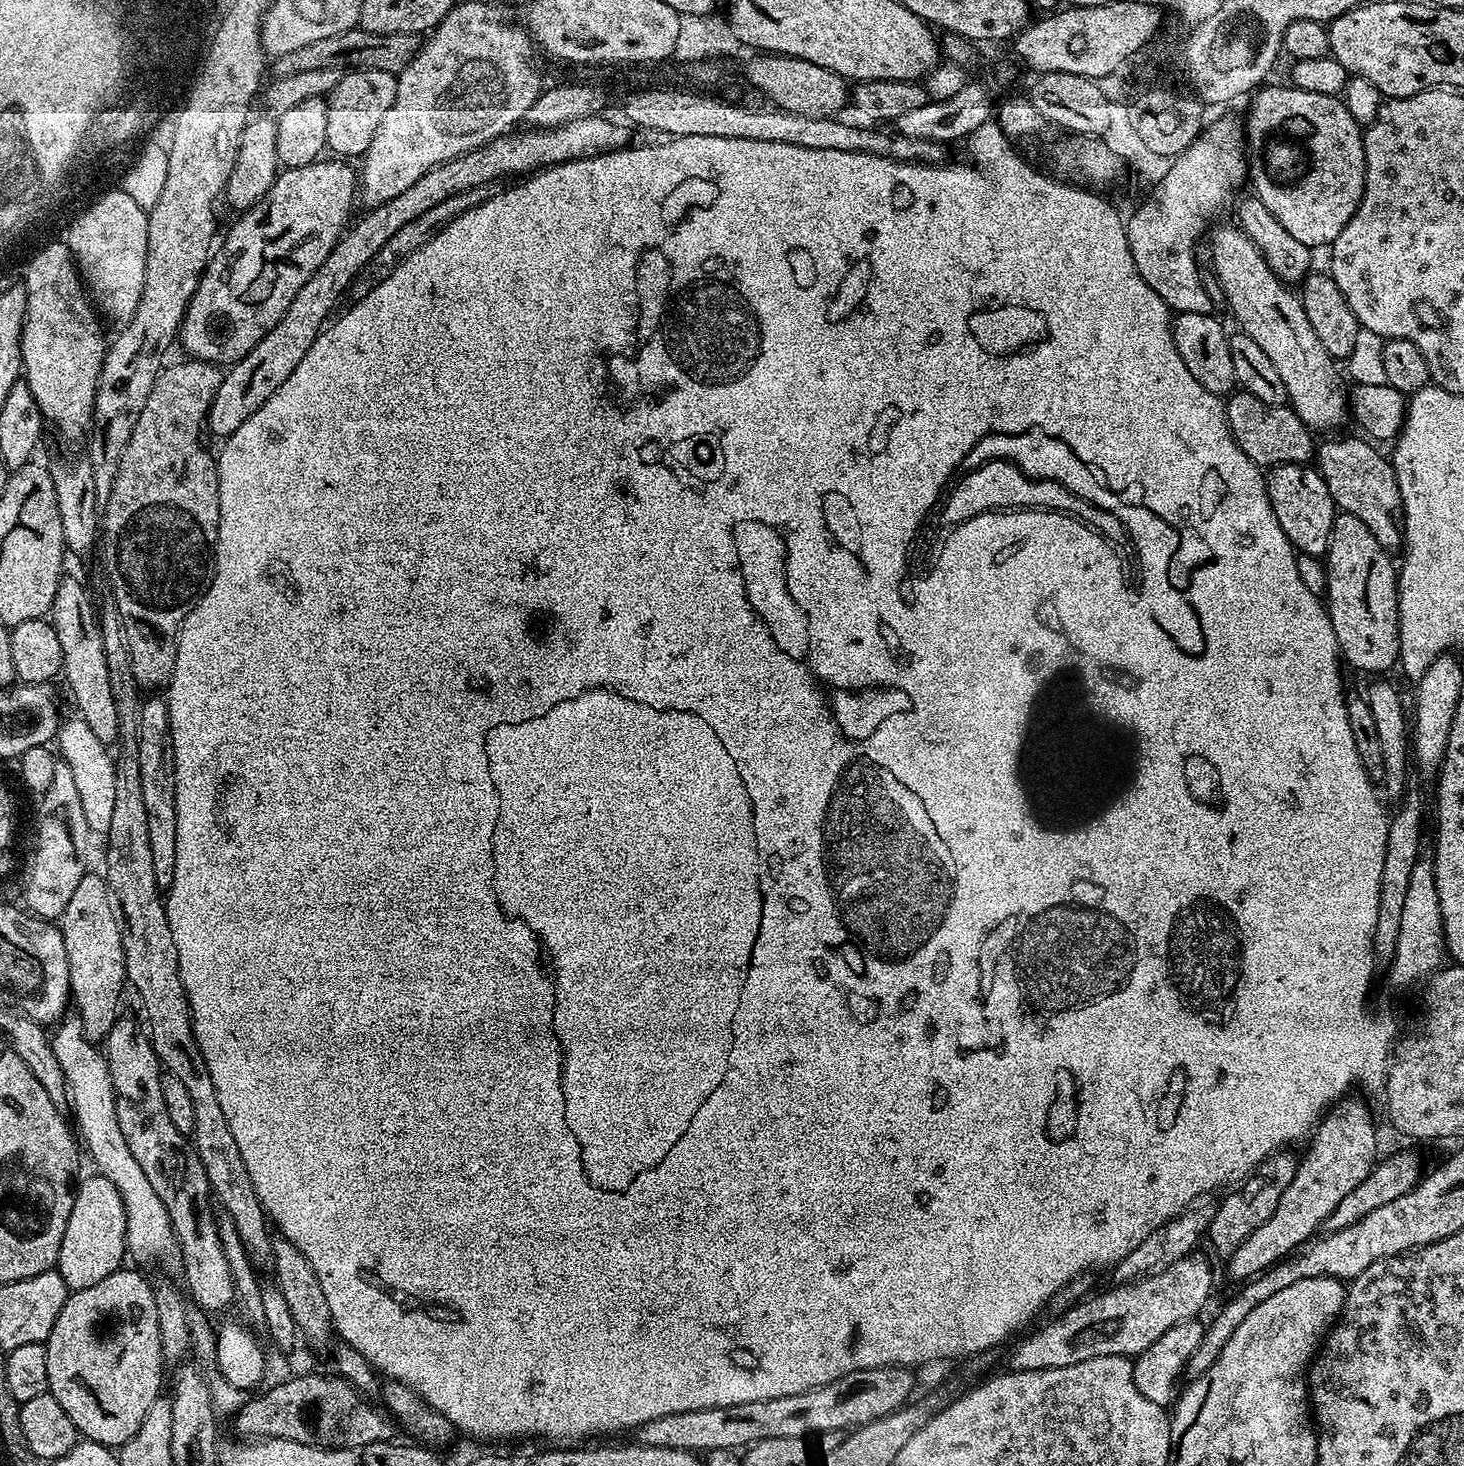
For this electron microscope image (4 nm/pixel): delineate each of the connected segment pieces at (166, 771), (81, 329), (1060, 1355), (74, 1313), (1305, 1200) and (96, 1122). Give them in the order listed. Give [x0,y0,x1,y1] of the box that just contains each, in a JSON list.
[[140,695,178,890],[20,242,106,440],[1007,1254,1212,1371],[46,1270,166,1449],[1227,1098,1377,1282],[50,1018,177,1264]]

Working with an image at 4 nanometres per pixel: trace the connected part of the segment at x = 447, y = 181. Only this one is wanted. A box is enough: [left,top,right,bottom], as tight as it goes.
[206,114,632,438]

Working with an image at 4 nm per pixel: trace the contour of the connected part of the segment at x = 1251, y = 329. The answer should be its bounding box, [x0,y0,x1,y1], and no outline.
[1210,226,1350,434]

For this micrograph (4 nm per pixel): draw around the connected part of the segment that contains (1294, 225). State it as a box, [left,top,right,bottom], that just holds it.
[1246,86,1364,250]

